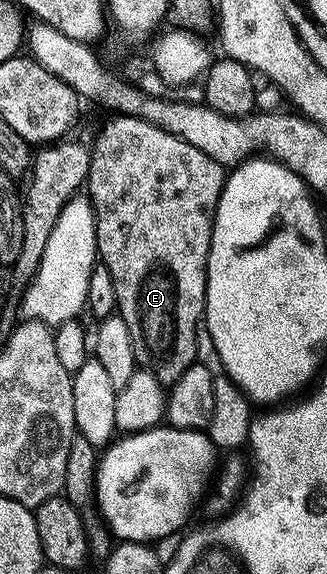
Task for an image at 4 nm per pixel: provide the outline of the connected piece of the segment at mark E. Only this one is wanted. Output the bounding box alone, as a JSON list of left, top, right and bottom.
[86,114,226,385]

